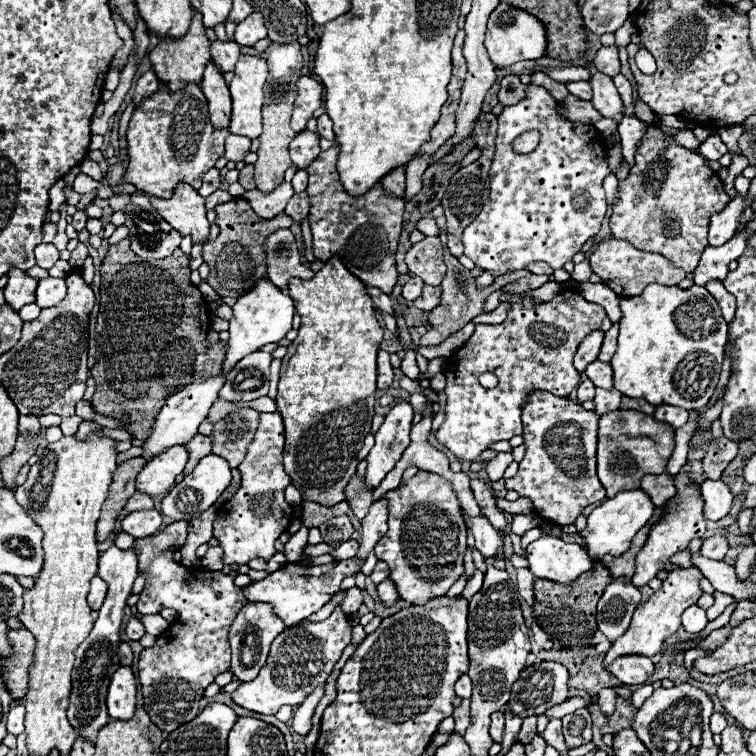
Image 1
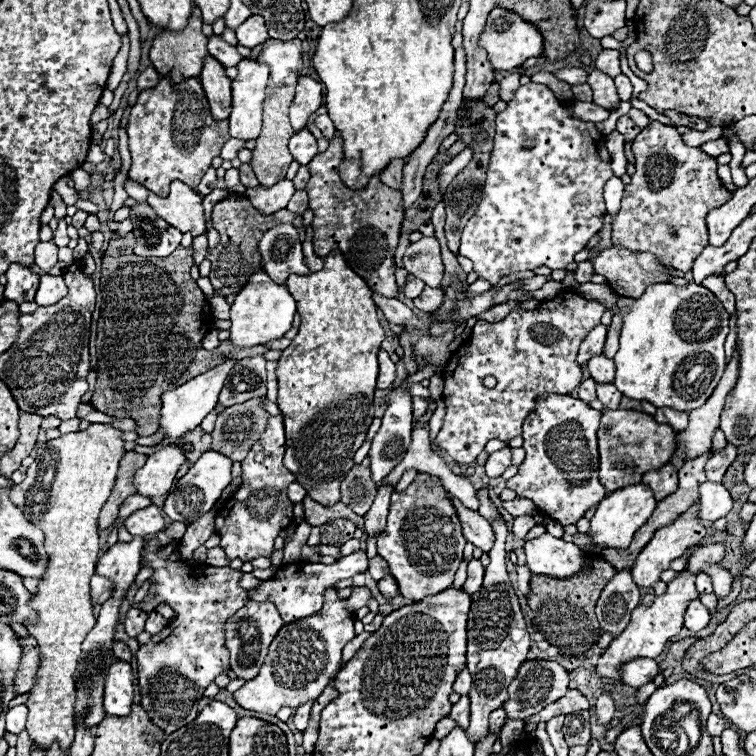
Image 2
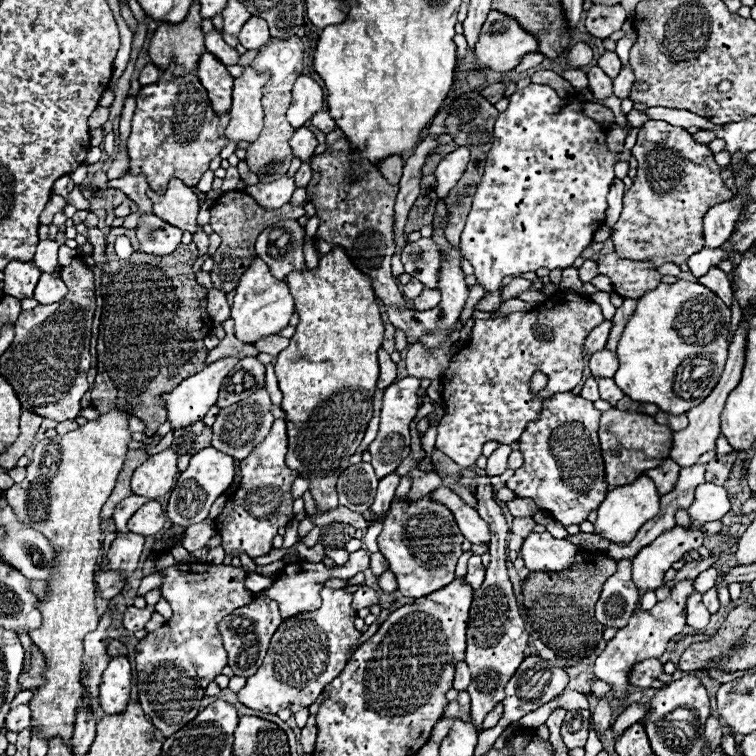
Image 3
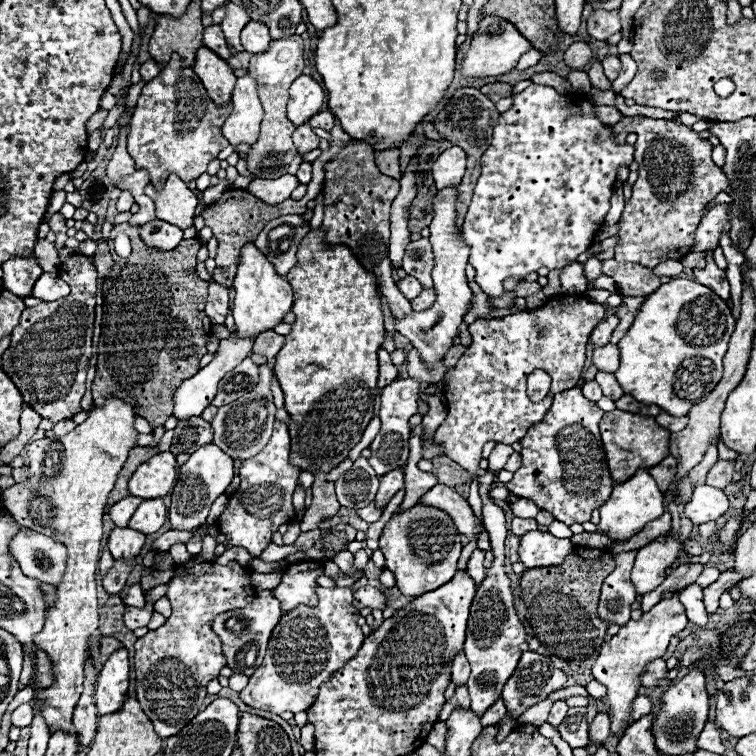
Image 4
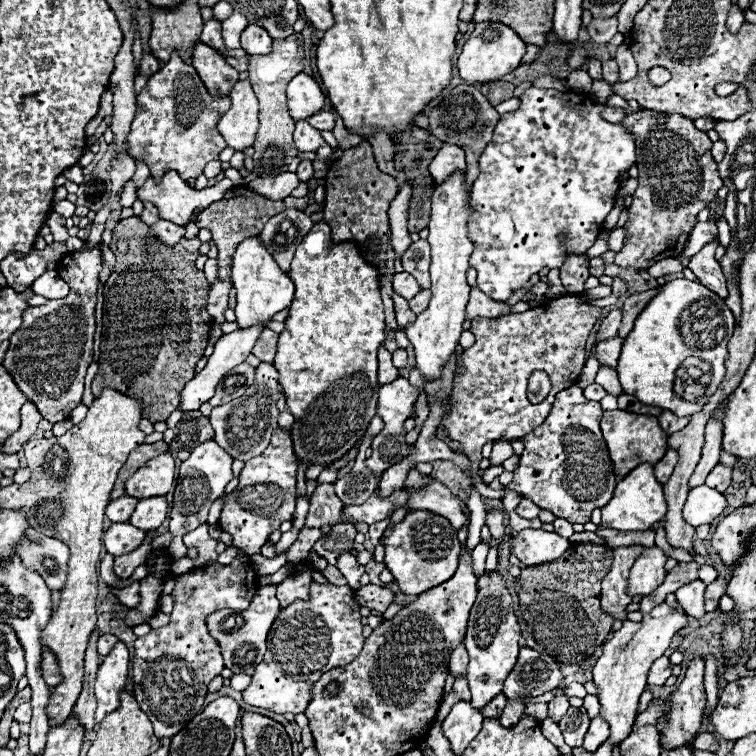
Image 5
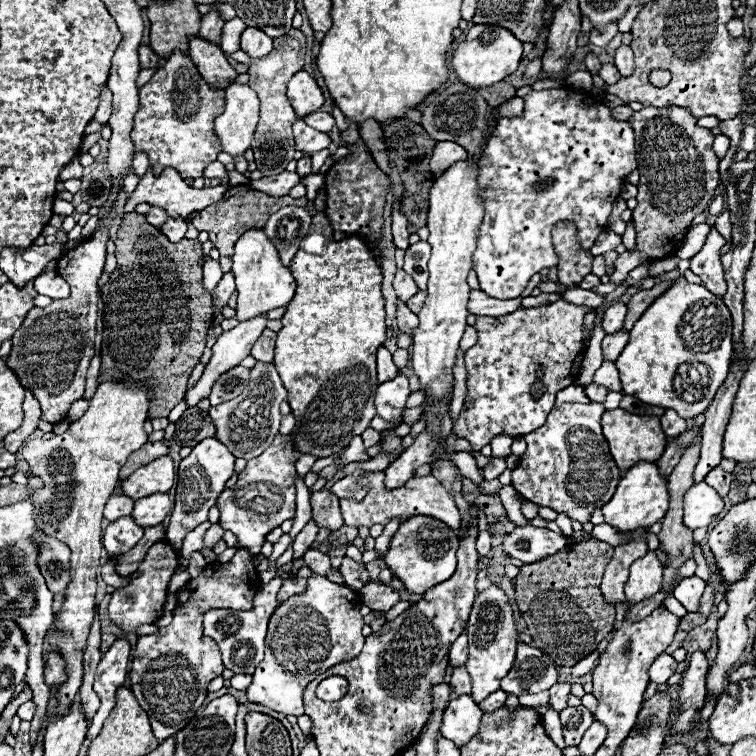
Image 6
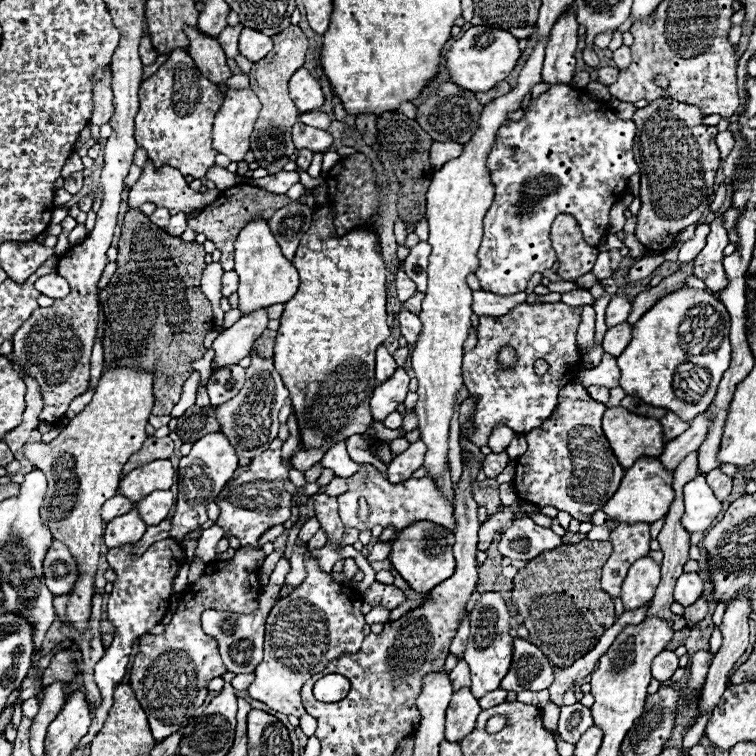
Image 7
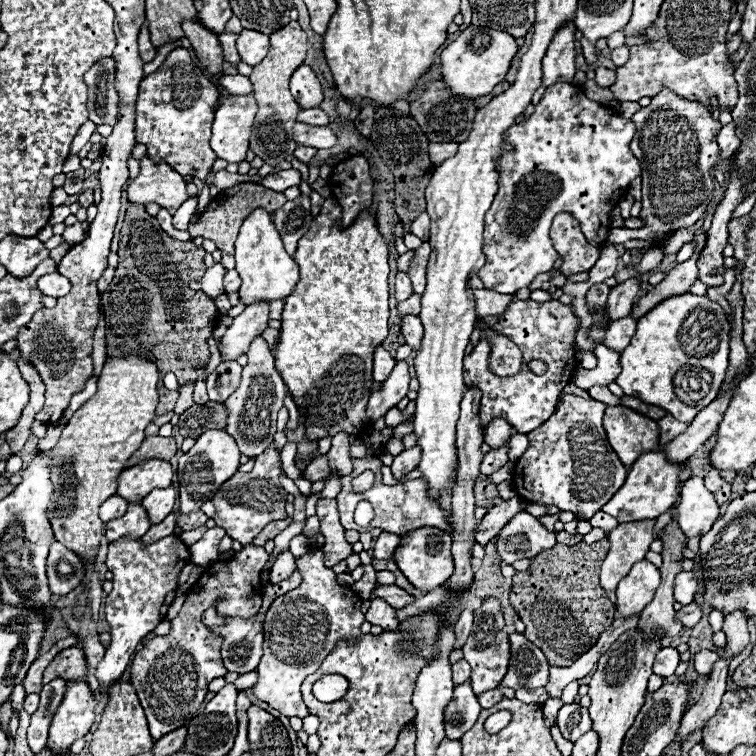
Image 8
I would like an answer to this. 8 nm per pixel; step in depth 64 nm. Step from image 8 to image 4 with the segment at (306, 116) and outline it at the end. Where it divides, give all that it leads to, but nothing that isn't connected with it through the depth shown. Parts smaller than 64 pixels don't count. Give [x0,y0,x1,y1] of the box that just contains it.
[308,112,336,132]

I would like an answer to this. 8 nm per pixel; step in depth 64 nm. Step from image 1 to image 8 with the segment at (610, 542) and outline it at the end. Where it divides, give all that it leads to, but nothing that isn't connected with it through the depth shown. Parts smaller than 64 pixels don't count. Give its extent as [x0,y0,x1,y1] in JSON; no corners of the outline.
[602,452,684,522]

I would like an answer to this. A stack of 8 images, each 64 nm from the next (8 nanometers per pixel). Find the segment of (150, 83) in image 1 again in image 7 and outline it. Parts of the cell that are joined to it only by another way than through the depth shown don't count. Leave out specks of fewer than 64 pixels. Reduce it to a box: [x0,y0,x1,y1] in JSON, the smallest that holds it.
[140,34,158,66]

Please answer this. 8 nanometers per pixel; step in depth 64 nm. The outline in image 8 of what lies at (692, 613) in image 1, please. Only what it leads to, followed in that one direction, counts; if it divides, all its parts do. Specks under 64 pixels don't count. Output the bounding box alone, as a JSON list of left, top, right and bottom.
[674,572,698,604]

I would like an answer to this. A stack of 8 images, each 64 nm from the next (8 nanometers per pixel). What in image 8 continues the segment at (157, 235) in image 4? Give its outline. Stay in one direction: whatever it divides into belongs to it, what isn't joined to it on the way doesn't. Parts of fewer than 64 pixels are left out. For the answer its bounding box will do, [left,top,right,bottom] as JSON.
[174,196,196,230]

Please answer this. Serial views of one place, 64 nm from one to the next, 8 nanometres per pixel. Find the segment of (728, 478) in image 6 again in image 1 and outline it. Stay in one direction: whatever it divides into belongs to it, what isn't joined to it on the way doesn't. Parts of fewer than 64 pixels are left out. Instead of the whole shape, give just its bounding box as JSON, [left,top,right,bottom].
[704,438,738,480]

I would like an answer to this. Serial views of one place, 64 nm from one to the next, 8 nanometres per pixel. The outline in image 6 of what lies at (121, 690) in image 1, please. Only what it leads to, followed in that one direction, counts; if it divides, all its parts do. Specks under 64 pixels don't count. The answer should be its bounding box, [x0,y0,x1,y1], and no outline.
[86,638,130,740]

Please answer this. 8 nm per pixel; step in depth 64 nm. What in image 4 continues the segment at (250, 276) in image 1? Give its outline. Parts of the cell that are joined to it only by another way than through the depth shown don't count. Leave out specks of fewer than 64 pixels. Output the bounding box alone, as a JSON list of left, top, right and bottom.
[202,151,332,288]

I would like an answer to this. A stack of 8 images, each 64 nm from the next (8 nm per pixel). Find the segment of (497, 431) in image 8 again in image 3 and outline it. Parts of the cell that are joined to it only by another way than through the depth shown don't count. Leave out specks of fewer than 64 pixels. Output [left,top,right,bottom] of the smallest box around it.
[486,444,512,476]

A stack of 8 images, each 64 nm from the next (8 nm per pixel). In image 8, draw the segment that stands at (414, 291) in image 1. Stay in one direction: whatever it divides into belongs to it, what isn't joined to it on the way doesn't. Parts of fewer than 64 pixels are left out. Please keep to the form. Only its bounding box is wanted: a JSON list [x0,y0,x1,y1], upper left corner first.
[396,272,412,302]

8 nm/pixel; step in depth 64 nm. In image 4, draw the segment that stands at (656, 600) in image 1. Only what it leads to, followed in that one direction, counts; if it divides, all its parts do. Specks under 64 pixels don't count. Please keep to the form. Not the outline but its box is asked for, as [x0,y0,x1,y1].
[592,592,686,736]

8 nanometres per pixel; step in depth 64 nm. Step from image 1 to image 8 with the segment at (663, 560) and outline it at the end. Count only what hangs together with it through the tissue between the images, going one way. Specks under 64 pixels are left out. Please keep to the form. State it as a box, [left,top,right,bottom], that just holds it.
[616,560,660,618]

